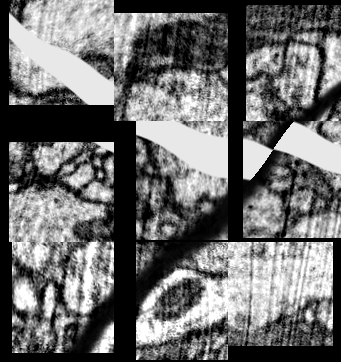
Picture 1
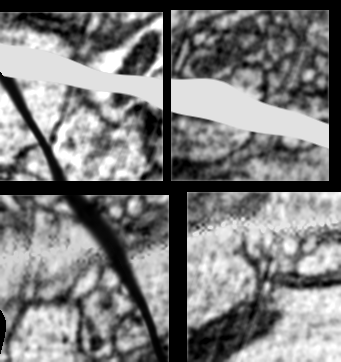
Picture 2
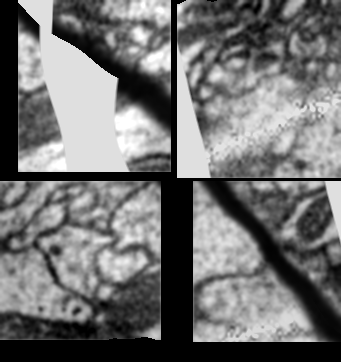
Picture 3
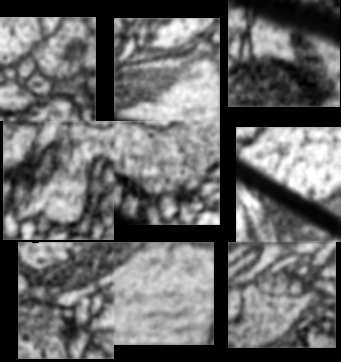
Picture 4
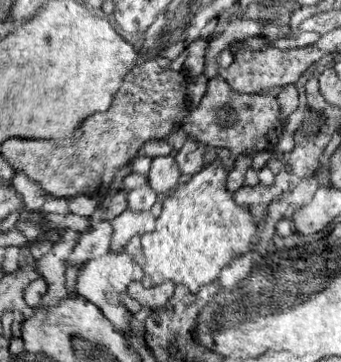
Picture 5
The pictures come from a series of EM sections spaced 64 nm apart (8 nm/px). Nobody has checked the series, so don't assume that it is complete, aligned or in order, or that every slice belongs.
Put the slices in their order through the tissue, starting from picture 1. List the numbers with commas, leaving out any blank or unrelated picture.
1, 2, 3, 4, 5

